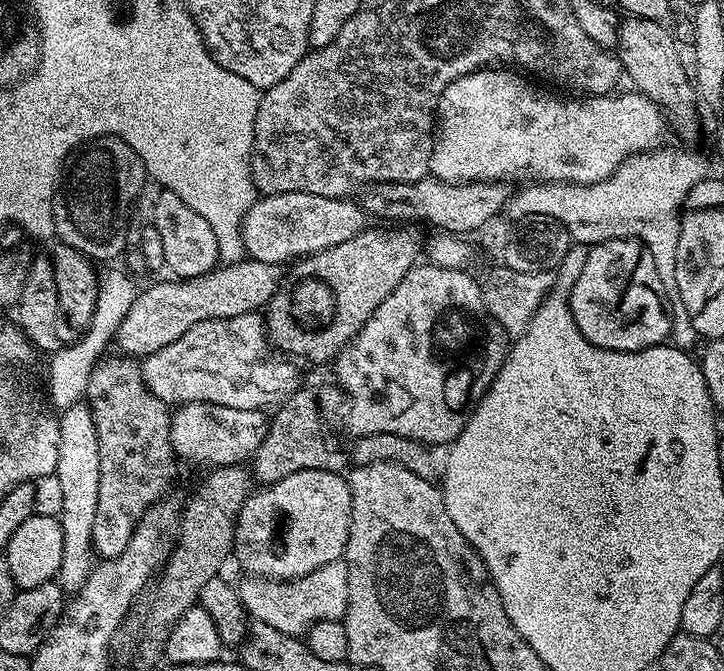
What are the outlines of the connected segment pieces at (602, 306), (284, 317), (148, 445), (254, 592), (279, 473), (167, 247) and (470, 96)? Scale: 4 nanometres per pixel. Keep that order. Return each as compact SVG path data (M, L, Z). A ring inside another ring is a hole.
M635 238L626 240L603 240L588 248L586 266L572 287L568 304L578 322L578 330L594 346L611 352L637 352L650 346L665 343L671 334L671 317L666 303L665 292L660 287L658 270L652 253Z
M365 227L364 231L359 232L354 238L338 242L338 246L330 246L321 252L297 259L287 269L279 288L268 299L266 305L266 331L271 347L277 353L295 358L297 361L309 360L312 364L324 364L327 360L328 363L335 361L336 355L354 339L358 330L366 326L370 314L374 314L374 310L378 310L378 306L386 302L390 290L394 290L394 286L398 286L398 282L406 278L408 271L416 267L416 255L419 252L421 255L422 240L420 244L419 238L408 229L411 227L376 227L380 228Z
M108 354L103 357L93 368L90 378L88 379L88 391L86 393L86 403L92 410L92 417L94 418L94 426L98 430L98 459L100 459L99 465L99 477L98 477L98 511L94 517L94 538L92 539L92 545L96 551L97 557L100 560L113 560L118 558L118 554L122 554L122 550L126 550L126 545L129 544L130 538L134 534L134 530L138 526L140 519L146 514L146 510L150 510L153 504L161 503L164 491L172 484L172 479L176 476L176 463L178 463L178 457L176 449L172 443L172 429L174 427L174 416L171 416L169 405L162 402L162 398L158 398L152 391L146 386L144 381L144 370L139 359L131 356L125 356L123 354Z
M343 559L326 562L326 566L297 580L244 579L248 580L238 584L244 611L252 620L266 622L266 626L274 626L282 634L303 637L318 622L340 620L348 605L348 566Z
M301 386L291 398L279 405L271 416L268 433L261 438L260 445L252 456L252 464L250 463L250 471L261 485L267 486L290 474L298 474L298 470L340 472L343 464L349 463L346 444L340 441L339 430L324 417L320 396L314 389Z
M160 190L156 196L156 201L152 204L151 227L158 230L162 238L162 254L164 255L164 268L167 269L173 277L189 280L195 276L201 276L212 271L217 267L220 260L220 251L218 250L218 238L214 238L214 230L210 230L206 218L202 214L190 210L178 194L167 190Z
M508 66L480 68L450 82L436 107L429 173L451 184L470 184L474 180L517 182L528 177L536 182L554 184L597 184L617 172L626 157L661 147L662 110L642 93L629 90L607 96L584 94L564 101L555 96L560 95L555 91L543 92L539 83L531 82L536 83Z

